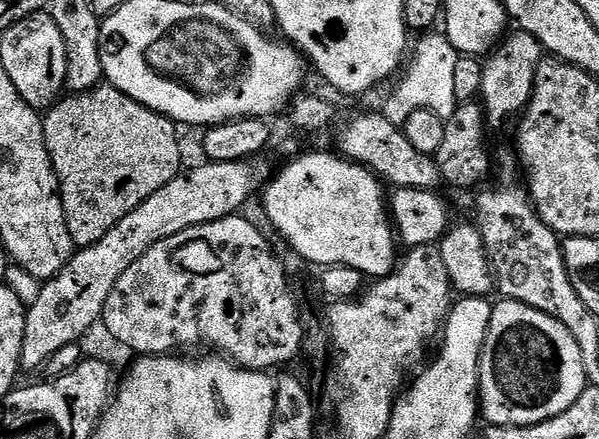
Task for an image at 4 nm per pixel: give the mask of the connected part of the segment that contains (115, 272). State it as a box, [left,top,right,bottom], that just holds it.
[21,159,273,370]

